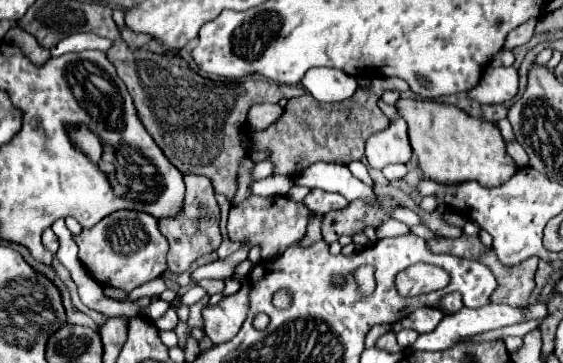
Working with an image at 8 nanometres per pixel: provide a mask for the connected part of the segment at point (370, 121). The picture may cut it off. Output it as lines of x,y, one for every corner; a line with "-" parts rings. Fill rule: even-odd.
376,77
368,87
358,89
352,99
332,105
320,103
310,93
304,93
302,97
288,101
282,117
274,125
264,131
248,131
244,135
244,147
252,151
270,151
270,159
276,163
274,173
282,173
292,179
296,179
300,171
308,169
316,161
348,165
350,161
364,157
364,143
370,135
390,125
390,119
376,105
380,95
387,90
402,93
409,90
409,85
400,77

